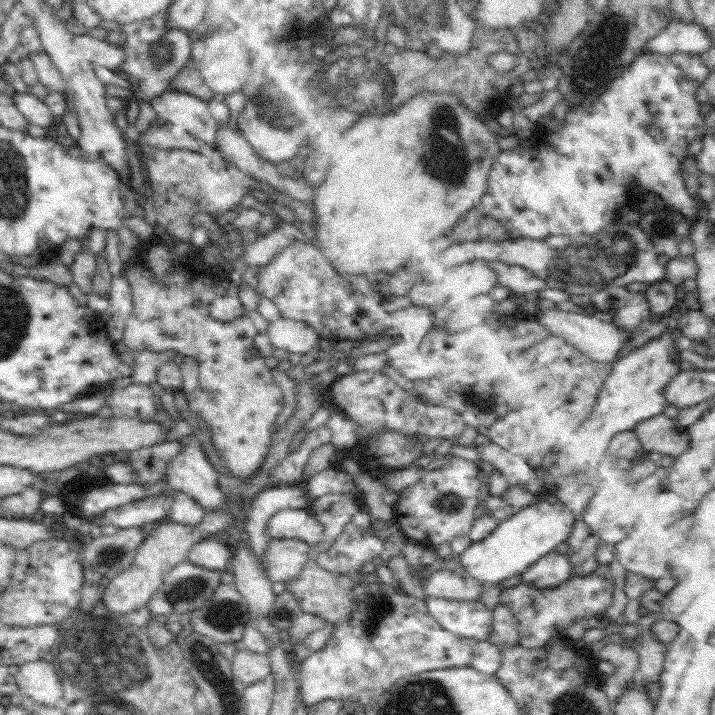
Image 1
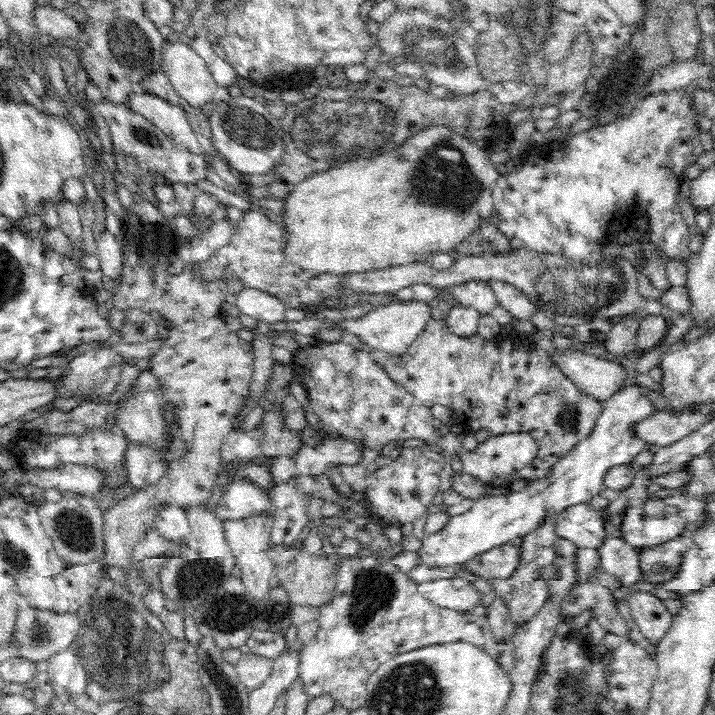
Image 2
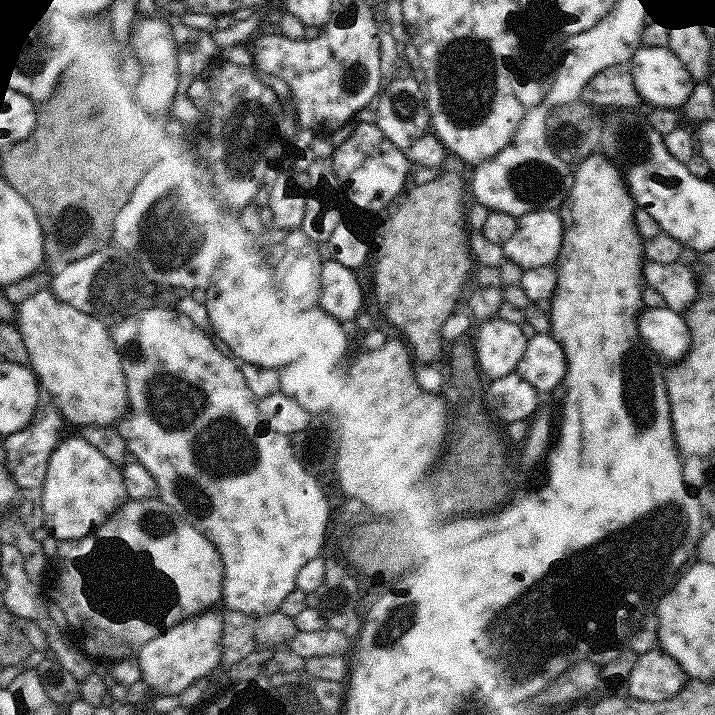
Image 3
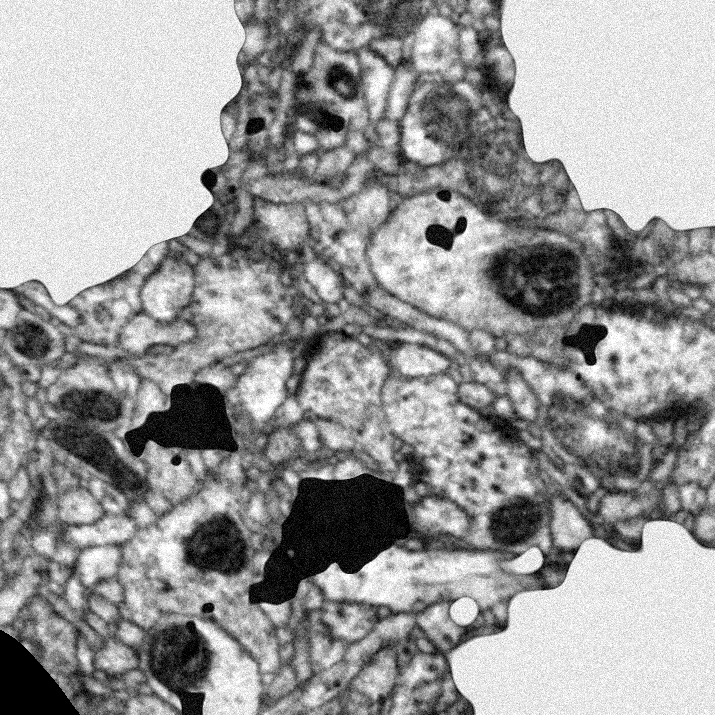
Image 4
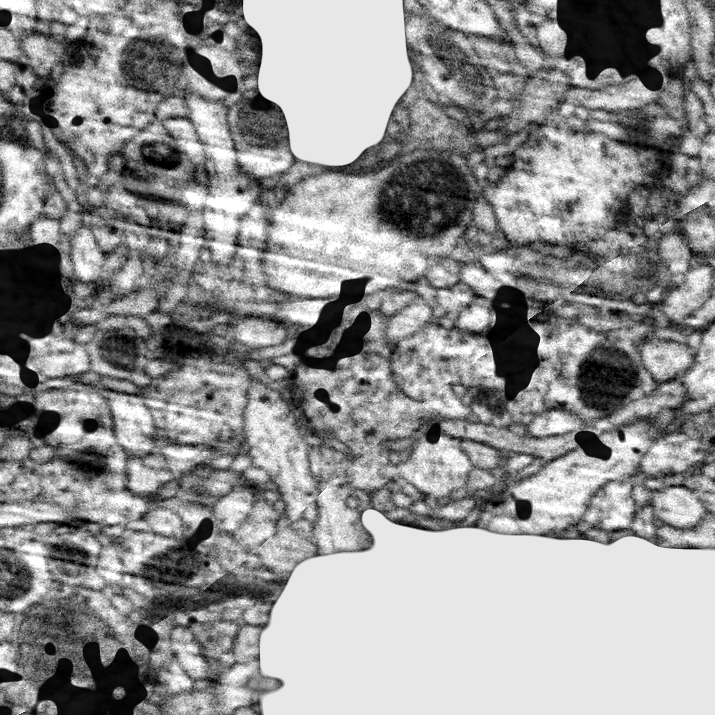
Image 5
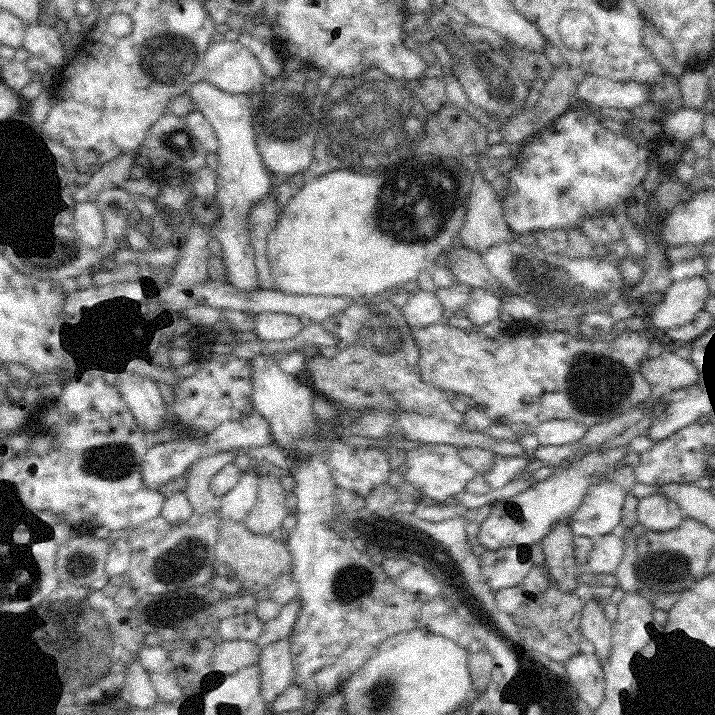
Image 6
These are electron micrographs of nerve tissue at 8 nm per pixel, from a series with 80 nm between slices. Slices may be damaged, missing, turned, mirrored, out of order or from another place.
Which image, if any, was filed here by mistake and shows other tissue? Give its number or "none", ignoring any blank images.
3

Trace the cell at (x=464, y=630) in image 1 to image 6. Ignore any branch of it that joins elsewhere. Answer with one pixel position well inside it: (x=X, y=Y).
(x=414, y=578)

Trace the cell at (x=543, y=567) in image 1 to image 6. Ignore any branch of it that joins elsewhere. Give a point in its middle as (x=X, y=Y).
(x=503, y=568)

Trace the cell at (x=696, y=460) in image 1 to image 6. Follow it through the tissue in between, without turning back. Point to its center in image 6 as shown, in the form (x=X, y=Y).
(x=655, y=513)

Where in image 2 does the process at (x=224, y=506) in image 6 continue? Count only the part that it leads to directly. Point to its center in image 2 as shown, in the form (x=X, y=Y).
(x=239, y=499)

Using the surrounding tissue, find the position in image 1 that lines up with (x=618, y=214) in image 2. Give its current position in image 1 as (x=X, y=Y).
(x=620, y=189)

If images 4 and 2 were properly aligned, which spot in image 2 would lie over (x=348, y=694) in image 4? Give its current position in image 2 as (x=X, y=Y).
(x=572, y=616)

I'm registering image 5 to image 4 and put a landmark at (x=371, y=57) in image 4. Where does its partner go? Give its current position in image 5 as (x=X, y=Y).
(x=168, y=119)

